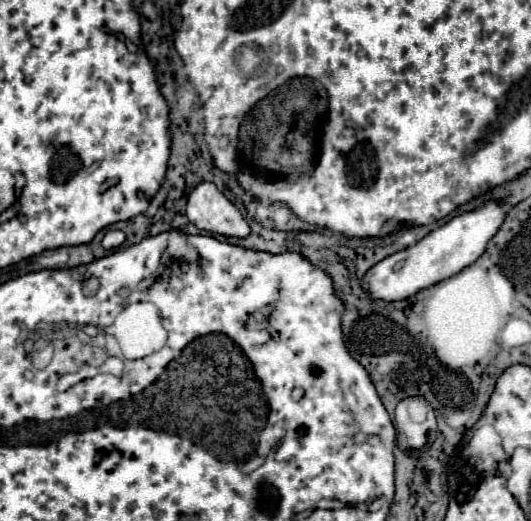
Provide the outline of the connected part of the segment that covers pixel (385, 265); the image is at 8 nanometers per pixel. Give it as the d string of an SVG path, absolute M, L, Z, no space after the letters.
M492 200L492 202L486 202L480 210L454 216L444 226L432 230L418 244L408 246L406 250L396 252L388 258L380 260L378 264L374 264L364 274L362 288L366 290L366 294L372 300L396 302L396 300L406 300L406 298L414 296L416 292L430 288L430 286L458 274L460 270L464 270L466 266L470 266L484 254L486 244L498 232L498 226L502 224L502 218L506 216L506 212L508 212L506 206L498 206L498 202Z

